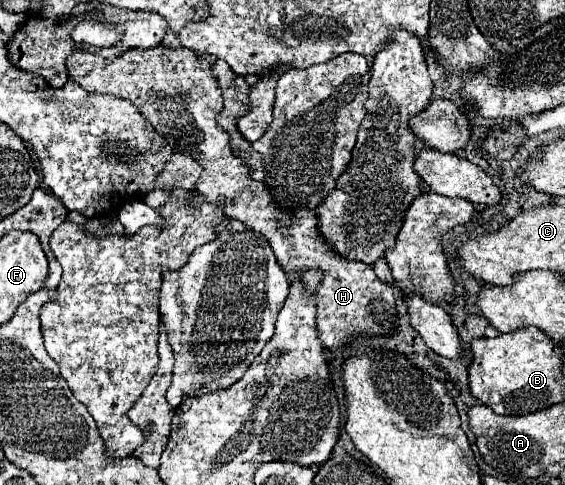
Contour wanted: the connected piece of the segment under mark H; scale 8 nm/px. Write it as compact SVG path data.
M149 48L149 50L127 50L123 56L105 60L101 56L95 56L91 52L75 50L67 58L67 70L69 78L75 80L79 86L83 86L89 92L107 92L117 94L119 98L131 100L137 110L155 126L155 130L169 142L173 152L187 154L203 168L201 178L197 180L197 190L205 194L205 198L225 198L221 206L227 217L239 220L248 229L261 232L267 238L271 250L277 256L277 262L283 266L285 274L293 274L295 270L313 270L319 268L323 272L321 286L317 286L317 334L319 342L325 350L329 350L333 356L341 356L343 348L349 346L359 336L391 336L397 330L397 298L393 294L391 286L385 286L375 276L373 268L363 266L363 262L349 262L329 250L329 246L323 242L323 238L317 232L317 216L313 210L283 210L275 204L273 194L263 182L255 182L251 178L251 168L247 162L243 162L239 156L233 154L229 144L229 134L217 124L217 114L223 110L223 96L221 90L217 90L217 82L213 82L209 74L209 62L203 58L197 58L193 50L187 48Z

